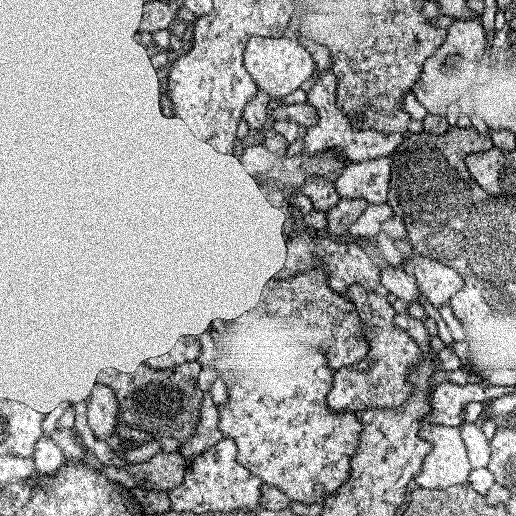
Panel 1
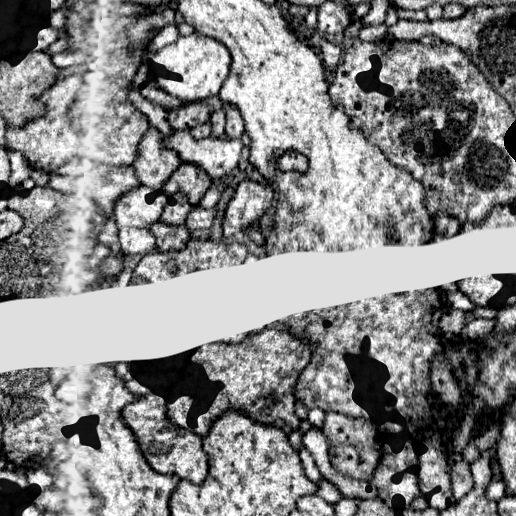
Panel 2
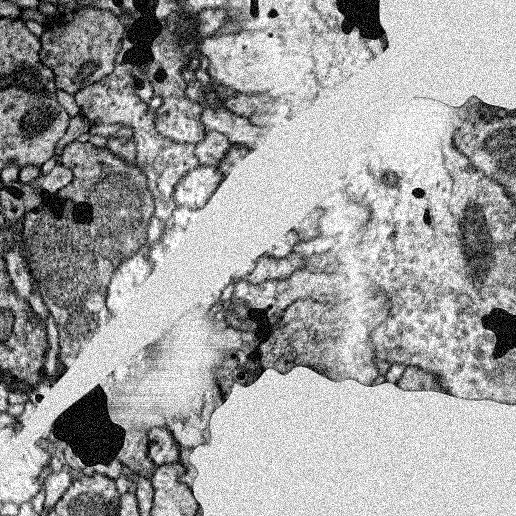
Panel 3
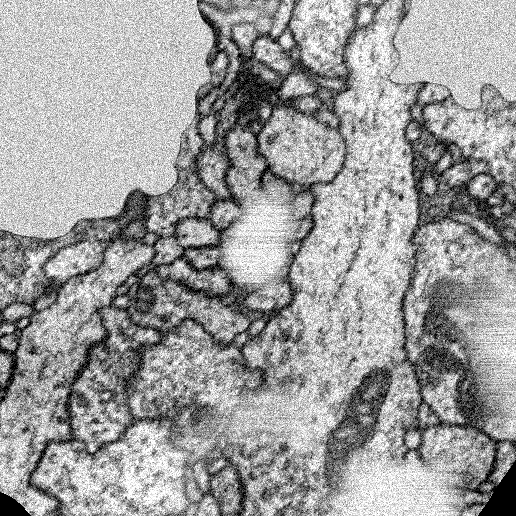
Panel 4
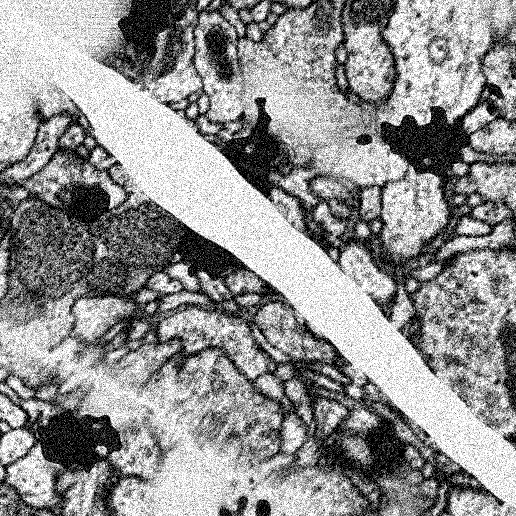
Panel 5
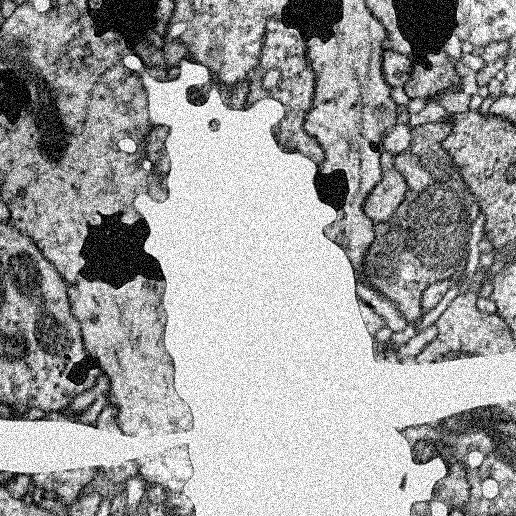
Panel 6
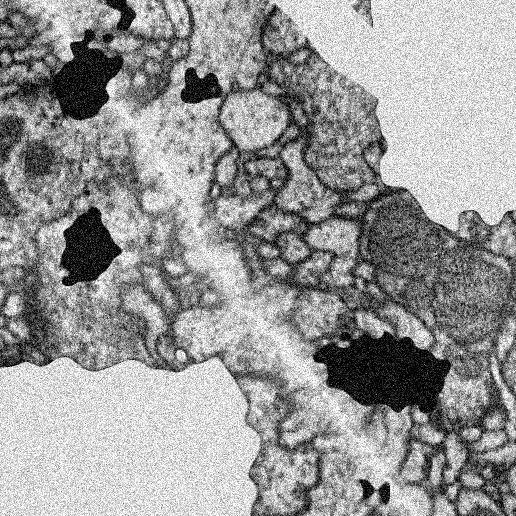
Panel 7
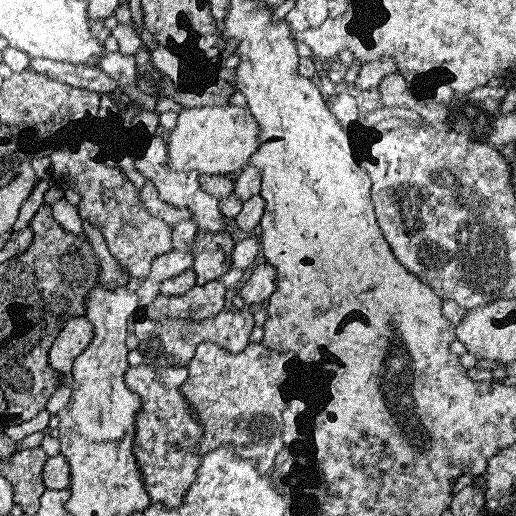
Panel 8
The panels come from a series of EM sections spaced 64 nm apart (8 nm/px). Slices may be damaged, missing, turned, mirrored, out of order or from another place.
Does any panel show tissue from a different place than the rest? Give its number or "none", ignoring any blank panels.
none

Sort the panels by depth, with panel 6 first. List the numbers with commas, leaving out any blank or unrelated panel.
6, 8, 4, 3, 2, 7, 1, 5

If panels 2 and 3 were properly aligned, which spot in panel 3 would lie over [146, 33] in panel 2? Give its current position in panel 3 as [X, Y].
[208, 21]

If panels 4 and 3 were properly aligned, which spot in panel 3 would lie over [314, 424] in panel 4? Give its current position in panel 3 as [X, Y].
[446, 288]

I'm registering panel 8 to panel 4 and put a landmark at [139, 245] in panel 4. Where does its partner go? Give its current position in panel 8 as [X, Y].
[121, 299]

